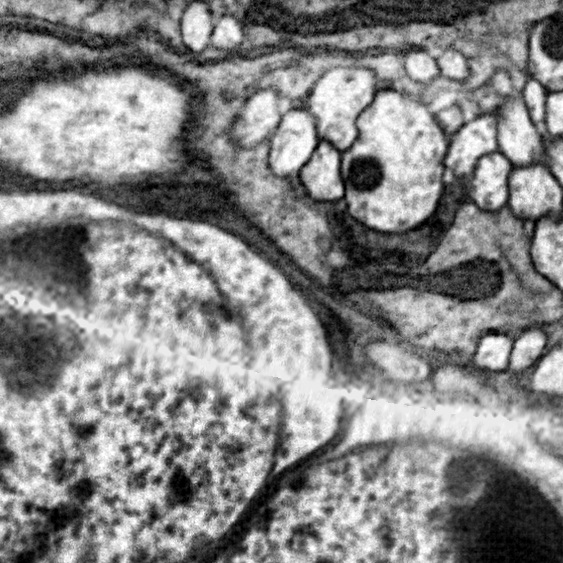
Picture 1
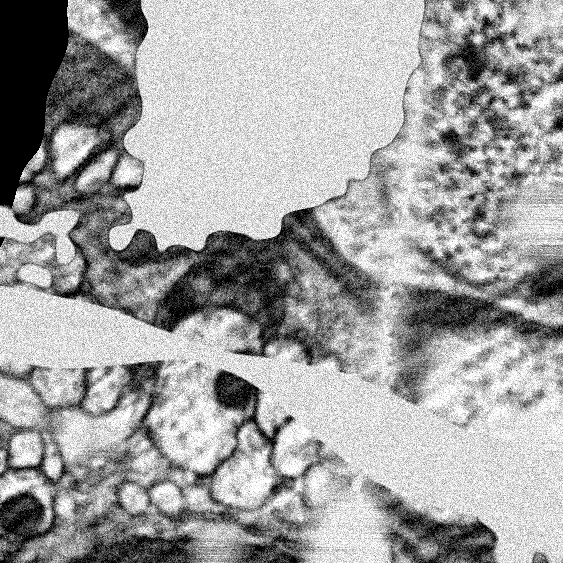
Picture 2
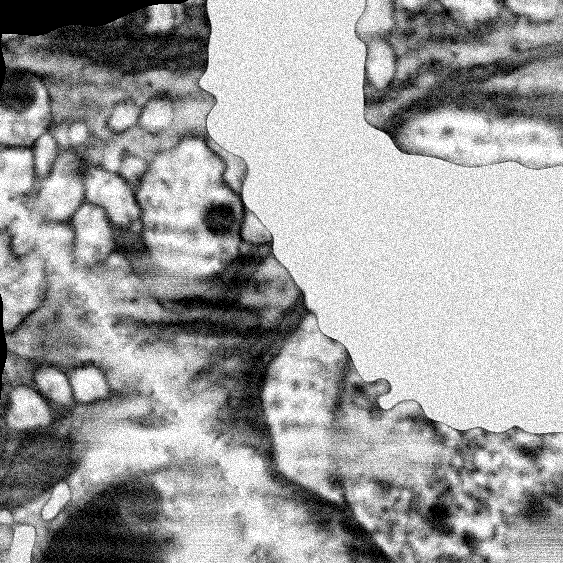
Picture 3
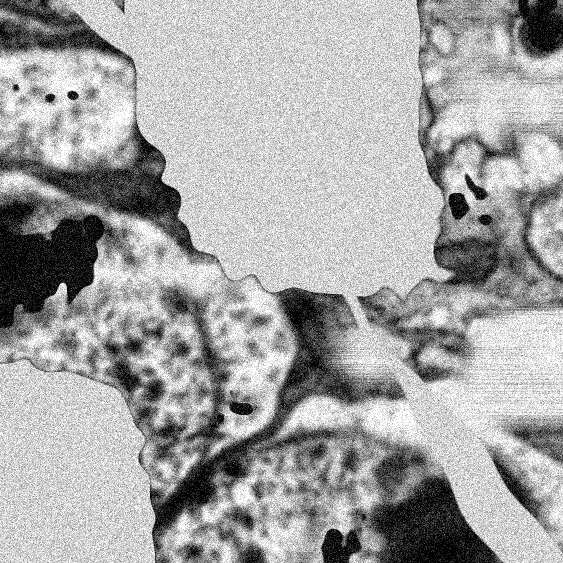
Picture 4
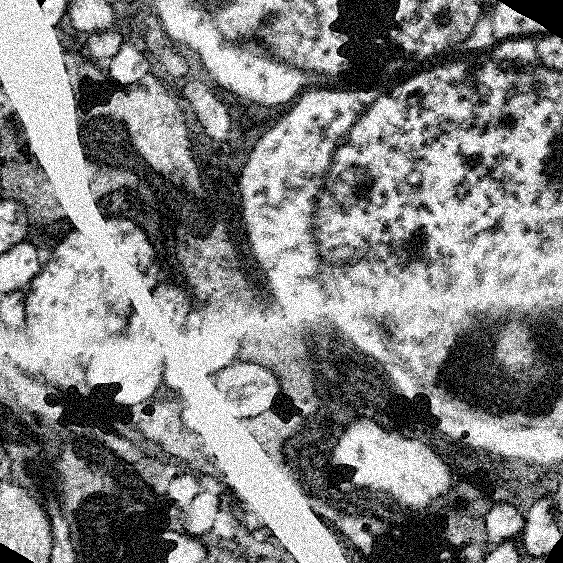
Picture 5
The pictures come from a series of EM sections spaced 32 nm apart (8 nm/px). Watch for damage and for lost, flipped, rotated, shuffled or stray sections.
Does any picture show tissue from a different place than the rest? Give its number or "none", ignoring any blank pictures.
none

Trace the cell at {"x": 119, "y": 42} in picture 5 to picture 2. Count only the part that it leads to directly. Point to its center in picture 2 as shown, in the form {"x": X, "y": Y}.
{"x": 96, "y": 172}

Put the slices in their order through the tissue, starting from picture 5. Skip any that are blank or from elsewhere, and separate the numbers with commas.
5, 3, 1, 2, 4

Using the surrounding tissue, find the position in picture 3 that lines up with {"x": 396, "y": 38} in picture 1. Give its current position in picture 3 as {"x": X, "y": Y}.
{"x": 181, "y": 83}

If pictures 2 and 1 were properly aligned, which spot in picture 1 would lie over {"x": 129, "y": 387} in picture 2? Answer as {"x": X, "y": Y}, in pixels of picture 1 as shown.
{"x": 466, "y": 177}

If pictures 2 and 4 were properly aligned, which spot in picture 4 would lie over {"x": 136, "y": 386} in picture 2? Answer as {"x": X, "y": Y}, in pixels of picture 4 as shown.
{"x": 437, "y": 159}

